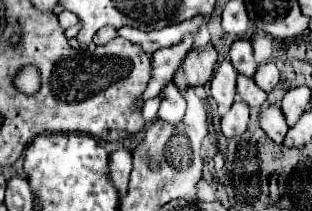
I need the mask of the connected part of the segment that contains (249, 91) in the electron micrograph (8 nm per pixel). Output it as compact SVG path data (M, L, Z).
M247 76L237 78L237 94L251 108L259 108L267 100L267 94L253 82L253 78Z

